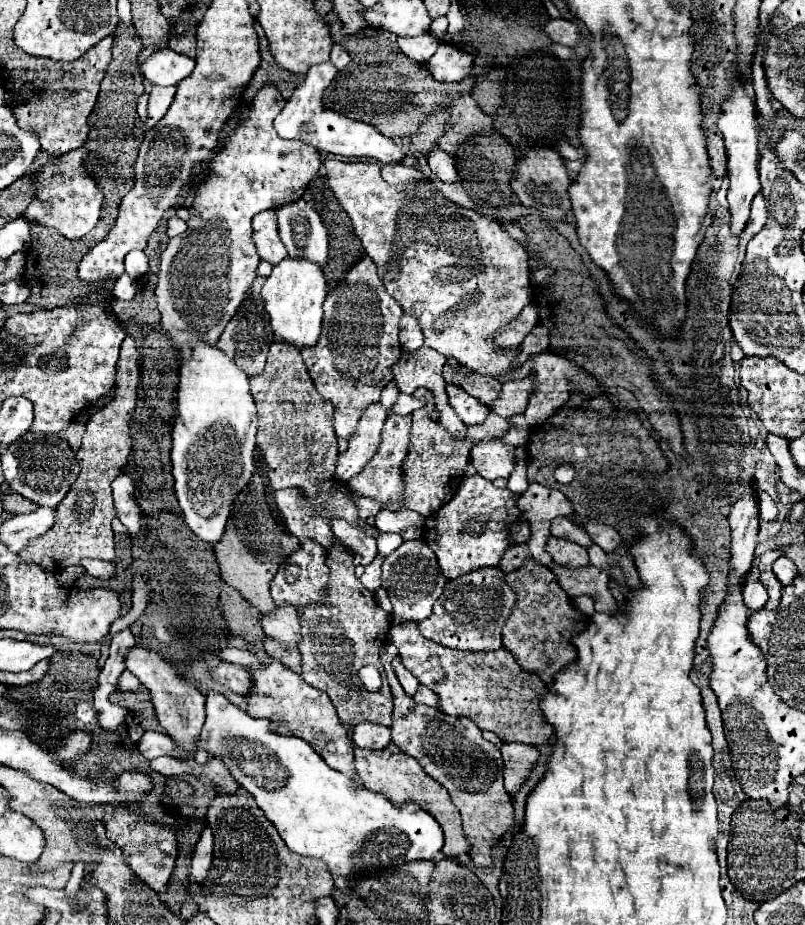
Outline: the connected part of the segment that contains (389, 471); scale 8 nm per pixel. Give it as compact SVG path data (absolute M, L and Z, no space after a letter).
M391 414L385 420L383 432L381 432L381 444L377 448L377 454L371 458L371 462L349 480L349 488L361 496L373 498L375 502L383 504L385 510L399 512L403 508L405 498L405 484L403 484L403 462L409 454L411 444L411 416L399 416Z

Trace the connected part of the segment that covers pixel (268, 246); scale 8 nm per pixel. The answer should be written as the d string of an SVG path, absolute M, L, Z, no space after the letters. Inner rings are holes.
M263 210L253 216L253 240L259 250L259 258L269 262L271 266L287 258L287 250L279 240L275 210Z

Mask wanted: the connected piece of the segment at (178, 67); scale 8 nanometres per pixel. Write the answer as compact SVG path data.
M165 48L159 52L153 52L149 60L143 64L143 76L157 86L171 86L179 84L183 78L187 78L195 68L195 60L187 58L183 54L175 54L173 50Z

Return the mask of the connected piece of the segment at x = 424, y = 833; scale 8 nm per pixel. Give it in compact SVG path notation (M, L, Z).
M211 690L207 694L205 708L207 720L201 734L197 736L193 752L189 752L189 758L193 758L197 750L205 750L209 758L219 758L231 772L235 782L243 786L249 794L253 794L267 820L273 822L273 826L279 830L283 842L301 856L323 860L339 890L351 892L351 876L361 874L369 868L401 866L415 860L435 860L435 856L441 852L443 848L441 826L423 808L417 808L411 802L397 808L381 794L357 786L355 780L347 778L335 768L329 768L305 740L271 730L269 720L251 718L239 706L231 704L221 692Z

